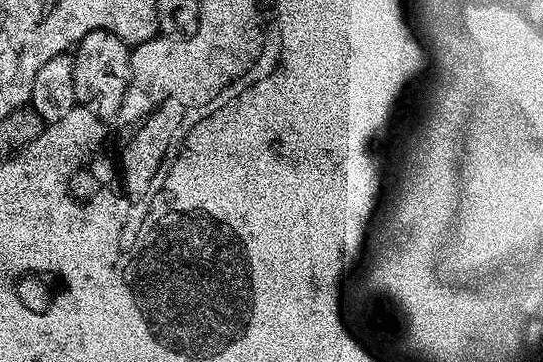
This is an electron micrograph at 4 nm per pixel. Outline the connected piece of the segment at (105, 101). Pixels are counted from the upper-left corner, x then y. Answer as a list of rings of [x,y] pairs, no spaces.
[[[112,31],[89,33],[73,48],[73,91],[76,104],[82,105],[92,115],[104,121],[114,120],[118,115],[131,80],[132,48],[128,40],[114,35]]]

